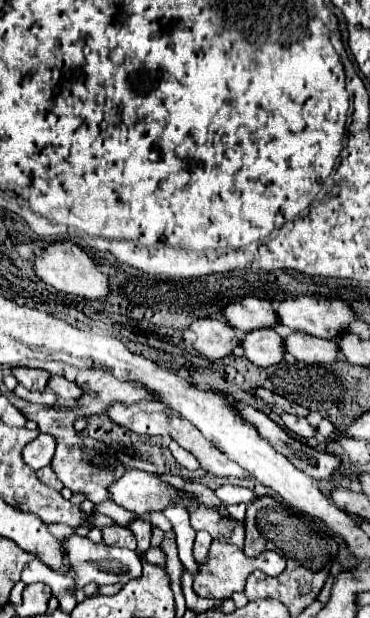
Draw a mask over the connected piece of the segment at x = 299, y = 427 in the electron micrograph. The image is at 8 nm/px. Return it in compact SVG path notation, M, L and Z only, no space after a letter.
M283 413L281 419L283 419L283 423L285 423L287 429L291 429L293 433L297 433L297 435L301 435L301 437L305 437L305 439L317 437L317 429L315 429L313 425L309 425L305 417L295 417L295 415Z

